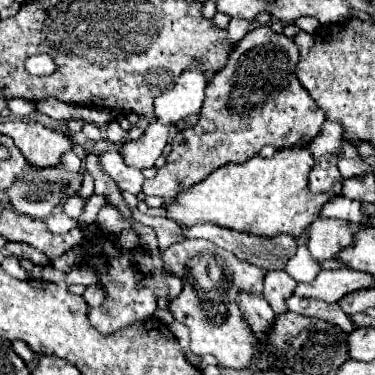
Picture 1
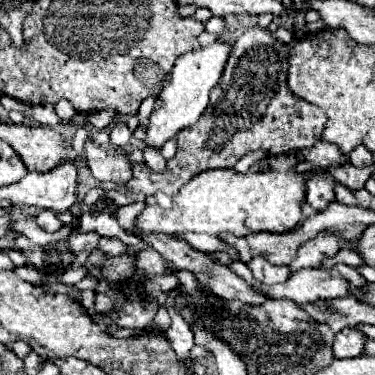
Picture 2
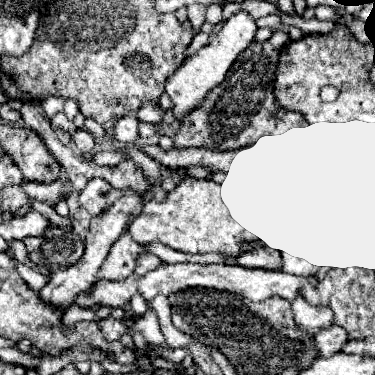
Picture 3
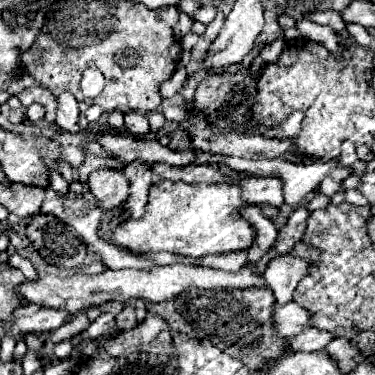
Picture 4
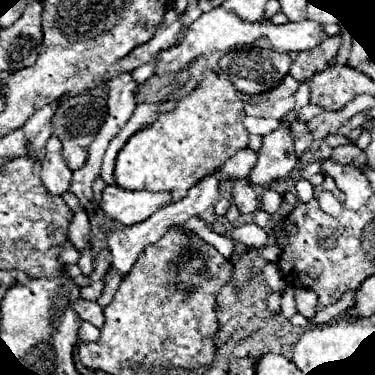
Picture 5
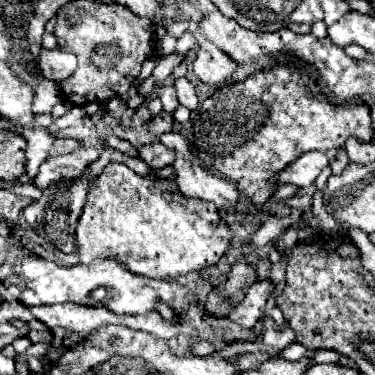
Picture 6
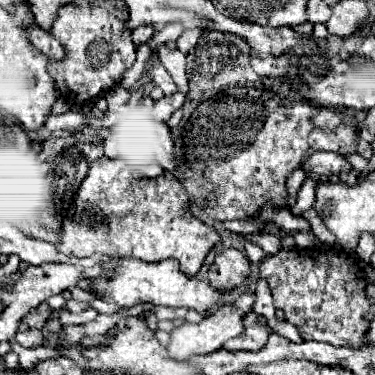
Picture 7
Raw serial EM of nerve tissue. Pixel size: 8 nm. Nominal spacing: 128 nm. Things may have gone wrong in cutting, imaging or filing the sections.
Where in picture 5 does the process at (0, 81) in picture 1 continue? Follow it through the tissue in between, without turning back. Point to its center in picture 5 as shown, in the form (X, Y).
(327, 257)

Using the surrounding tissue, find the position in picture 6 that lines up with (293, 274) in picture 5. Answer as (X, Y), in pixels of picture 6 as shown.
(166, 53)

